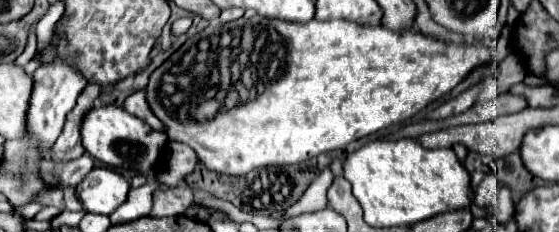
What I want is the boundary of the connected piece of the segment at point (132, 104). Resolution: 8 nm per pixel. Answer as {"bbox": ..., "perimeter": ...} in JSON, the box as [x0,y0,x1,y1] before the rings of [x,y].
{"bbox":[123,91,163,131],"perimeter":[[[135,91],[131,93],[125,101],[123,101],[123,109],[135,117],[139,117],[141,121],[145,121],[149,127],[157,129],[157,131],[163,131],[163,125],[159,123],[159,119],[155,119],[151,115],[151,109],[147,107],[147,101],[145,101],[145,91]]]}

